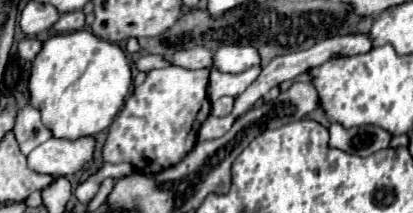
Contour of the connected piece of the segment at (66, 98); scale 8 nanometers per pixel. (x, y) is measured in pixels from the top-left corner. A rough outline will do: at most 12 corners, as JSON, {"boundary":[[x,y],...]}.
{"boundary":[[90,30],[32,62],[30,104],[54,138],[108,128],[132,86]]}

